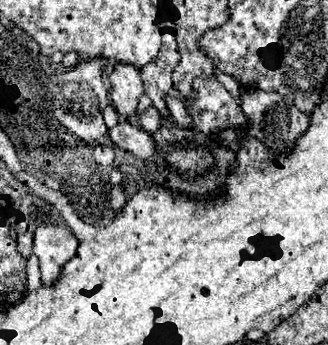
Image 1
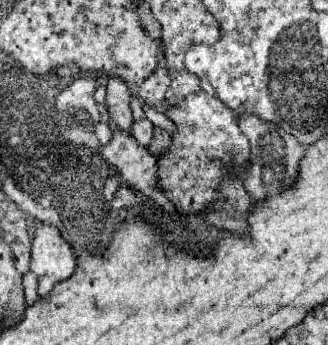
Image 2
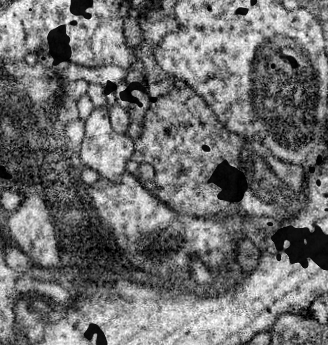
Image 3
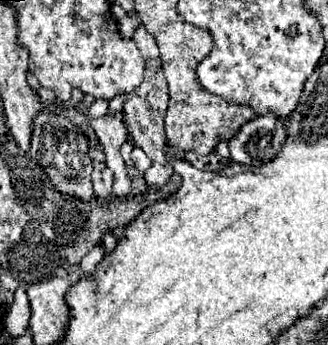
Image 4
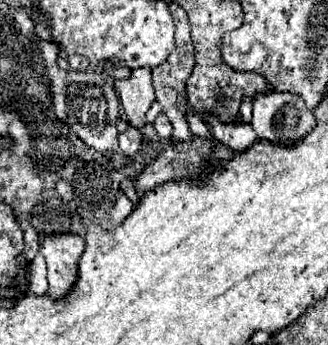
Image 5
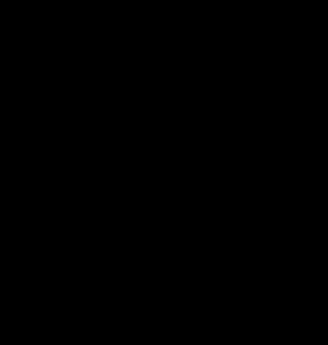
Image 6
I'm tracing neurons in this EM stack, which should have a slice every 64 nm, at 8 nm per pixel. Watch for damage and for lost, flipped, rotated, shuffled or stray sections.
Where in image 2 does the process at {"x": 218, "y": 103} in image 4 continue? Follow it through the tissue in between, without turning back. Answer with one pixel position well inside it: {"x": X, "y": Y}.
{"x": 185, "y": 23}

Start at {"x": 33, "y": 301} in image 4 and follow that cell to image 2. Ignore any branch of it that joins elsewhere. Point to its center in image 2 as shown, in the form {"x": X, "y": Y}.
{"x": 53, "y": 261}

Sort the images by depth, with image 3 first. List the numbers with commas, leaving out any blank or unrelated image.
3, 2, 1, 5, 4

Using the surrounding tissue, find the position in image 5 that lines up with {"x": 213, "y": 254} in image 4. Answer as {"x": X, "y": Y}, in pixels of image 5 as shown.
{"x": 234, "y": 224}

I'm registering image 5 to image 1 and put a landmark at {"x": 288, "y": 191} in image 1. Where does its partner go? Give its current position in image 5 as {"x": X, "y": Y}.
{"x": 297, "y": 197}

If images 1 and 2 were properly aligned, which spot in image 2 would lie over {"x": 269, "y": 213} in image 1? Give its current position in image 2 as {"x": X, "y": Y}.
{"x": 263, "y": 233}

